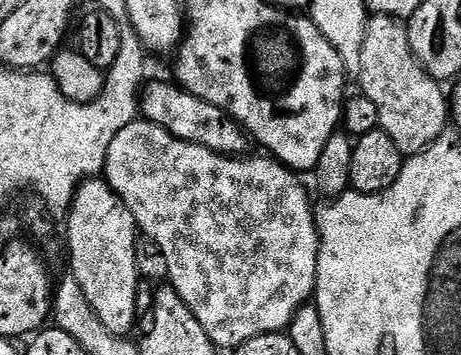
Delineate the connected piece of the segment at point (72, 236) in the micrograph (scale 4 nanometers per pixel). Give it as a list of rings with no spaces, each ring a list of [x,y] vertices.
[[[105,179],[86,180],[78,185],[74,203],[64,217],[66,223],[66,244],[70,247],[69,271],[80,282],[84,298],[92,302],[92,310],[104,322],[108,330],[117,336],[129,337],[134,328],[134,319],[138,316],[138,240],[140,233],[138,223],[132,218],[128,206],[116,195]]]

